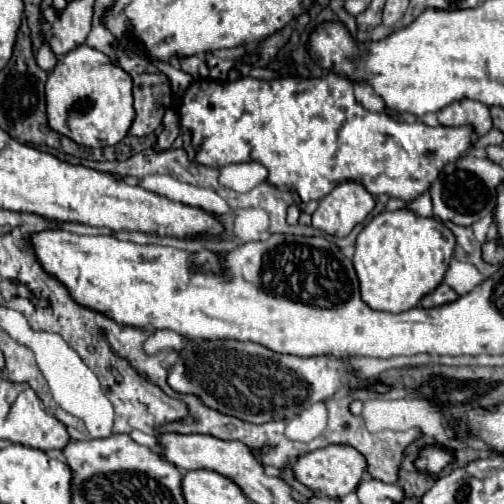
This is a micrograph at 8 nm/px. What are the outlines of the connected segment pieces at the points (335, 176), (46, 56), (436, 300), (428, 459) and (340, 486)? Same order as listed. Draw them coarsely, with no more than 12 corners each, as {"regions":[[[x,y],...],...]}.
{"regions":[[[335,72],[195,80],[197,162],[257,160],[303,202],[343,182],[403,202],[473,148]],[[47,44],[37,52],[37,64],[45,70],[53,70],[57,56]],[[441,282],[421,298],[421,306],[433,308],[457,300],[455,290]],[[425,448],[417,468],[439,474],[453,454],[445,448]],[[331,444],[293,464],[313,492],[343,500],[355,492],[367,460]]]}

